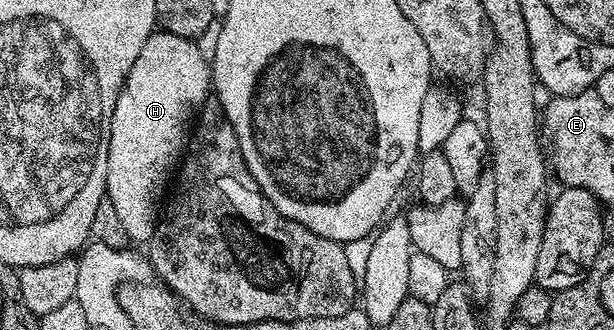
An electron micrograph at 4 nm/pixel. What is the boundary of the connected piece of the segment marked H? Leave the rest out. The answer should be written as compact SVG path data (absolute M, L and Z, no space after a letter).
M154 30L147 45L139 49L139 57L135 57L135 65L131 65L131 73L127 73L123 89L117 95L115 113L111 113L111 137L107 149L105 193L115 205L127 237L134 244L145 245L152 239L163 211L165 186L169 178L171 183L186 154L191 124L210 95L211 63L203 57L203 53L199 53L196 42L170 31Z

